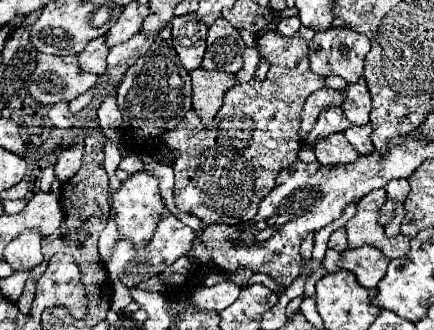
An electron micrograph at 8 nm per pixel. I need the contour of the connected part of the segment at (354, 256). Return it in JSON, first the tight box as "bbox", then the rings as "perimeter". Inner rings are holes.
{"bbox":[339,245,389,289],"perimeter":[[[371,245],[347,249],[339,261],[339,267],[355,273],[357,281],[367,289],[377,287],[377,283],[387,273],[387,265],[389,265],[389,259],[381,255],[377,247],[371,247]]]}

